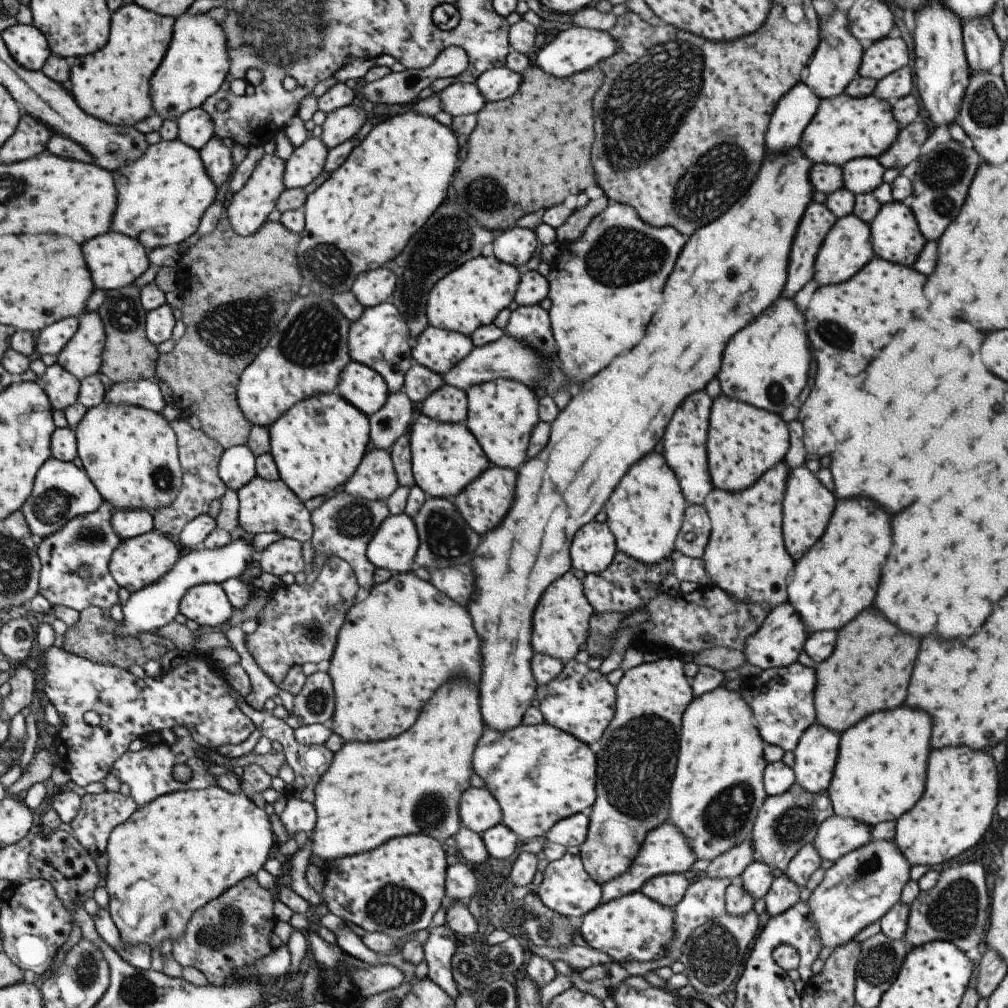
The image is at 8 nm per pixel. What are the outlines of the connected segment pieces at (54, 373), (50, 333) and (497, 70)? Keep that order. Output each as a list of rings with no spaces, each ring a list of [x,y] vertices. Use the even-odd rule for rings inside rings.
[[[59,362],[48,367],[41,384],[50,396],[54,408],[63,411],[67,406],[78,402],[82,388],[82,380],[63,368],[63,365]]]
[[[67,317],[45,327],[37,334],[38,354],[57,356],[77,334],[79,325],[80,317]]]
[[[498,66],[483,71],[473,84],[485,99],[485,103],[490,103],[511,96],[519,86],[519,80],[520,73],[513,72],[505,66]]]

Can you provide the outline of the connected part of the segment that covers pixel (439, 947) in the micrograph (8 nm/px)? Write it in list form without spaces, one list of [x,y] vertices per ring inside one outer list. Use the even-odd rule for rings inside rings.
[[[446,923],[427,928],[427,931],[427,939],[422,944],[424,961],[428,968],[426,976],[443,990],[447,996],[454,999],[459,994],[450,967],[451,957],[458,949],[455,933]]]

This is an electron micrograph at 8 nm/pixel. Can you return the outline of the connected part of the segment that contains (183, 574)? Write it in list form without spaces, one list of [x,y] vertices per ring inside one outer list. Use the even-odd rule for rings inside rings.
[[[234,539],[222,547],[211,550],[201,547],[186,550],[185,554],[179,557],[178,562],[171,567],[171,570],[162,576],[162,579],[130,595],[129,600],[122,607],[124,616],[118,622],[115,634],[141,635],[144,632],[153,632],[153,629],[174,620],[179,601],[191,587],[201,583],[220,584],[224,580],[238,578],[240,572],[243,572],[251,561],[257,561],[257,552],[254,551],[252,544],[245,544],[242,539]]]

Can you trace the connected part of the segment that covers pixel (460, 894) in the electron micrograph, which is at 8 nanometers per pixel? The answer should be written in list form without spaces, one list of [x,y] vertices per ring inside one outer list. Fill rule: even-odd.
[[[465,862],[447,866],[444,872],[444,896],[449,900],[467,902],[476,892],[473,868]]]

